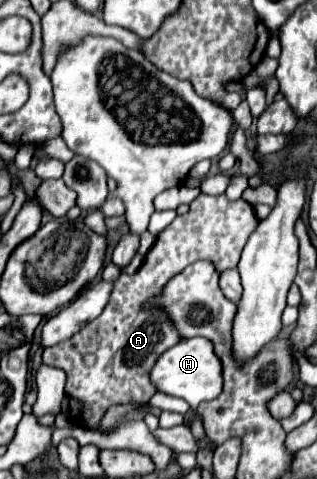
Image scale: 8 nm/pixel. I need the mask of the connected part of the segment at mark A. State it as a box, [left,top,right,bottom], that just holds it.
[43,194,257,426]

